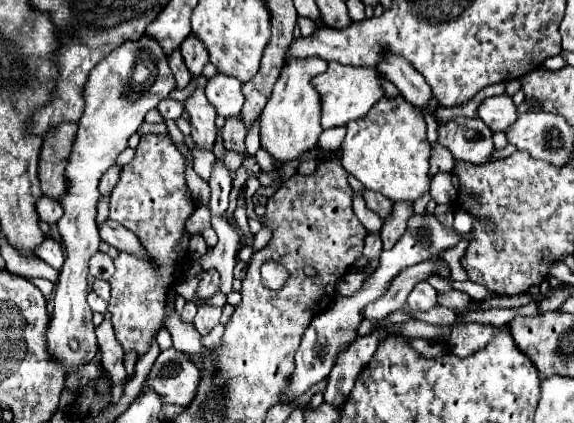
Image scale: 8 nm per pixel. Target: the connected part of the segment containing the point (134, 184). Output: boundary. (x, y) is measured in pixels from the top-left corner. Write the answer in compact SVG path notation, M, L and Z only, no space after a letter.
M142 135L140 145L136 147L136 157L122 169L122 177L110 195L110 219L132 229L154 259L154 265L128 253L120 253L114 259L116 273L110 277L112 297L108 301L108 311L112 315L116 339L126 355L136 351L138 357L142 357L150 351L152 341L162 327L166 293L170 285L182 277L182 265L186 259L180 259L174 253L174 247L194 209L186 195L184 157L172 143L170 135Z

